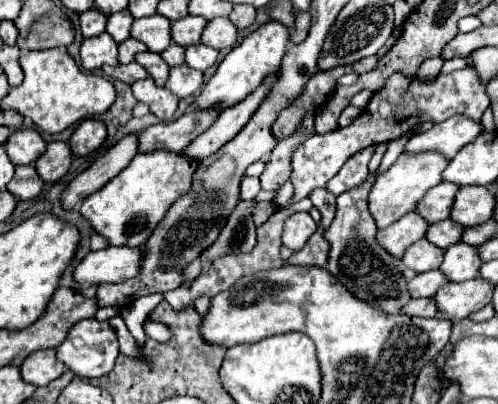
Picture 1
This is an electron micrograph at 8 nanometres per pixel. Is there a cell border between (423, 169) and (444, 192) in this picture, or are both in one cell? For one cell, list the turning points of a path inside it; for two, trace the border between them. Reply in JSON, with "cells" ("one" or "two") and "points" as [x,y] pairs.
{"cells":"two","points":[[416,210],[419,201],[426,195],[426,192],[429,192],[430,188],[435,188],[443,181]]}

